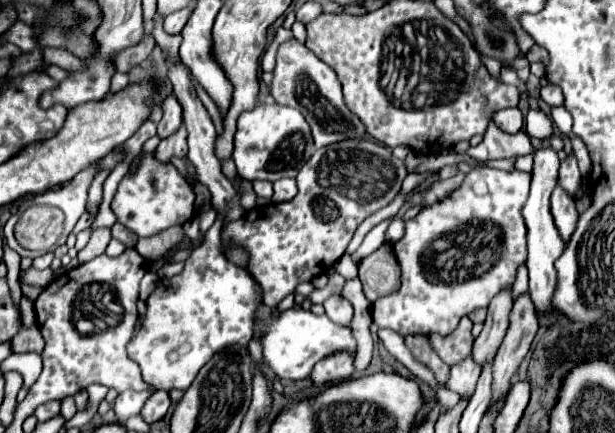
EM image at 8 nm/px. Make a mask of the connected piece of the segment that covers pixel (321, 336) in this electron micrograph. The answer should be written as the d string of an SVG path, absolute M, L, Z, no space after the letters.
M303 308L297 310L285 310L279 318L255 324L255 330L263 332L263 358L265 364L275 370L279 378L285 380L303 380L309 378L313 372L313 366L323 360L325 356L331 356L333 352L355 352L357 342L353 338L353 332L349 326L333 324L325 314L315 316L313 312L307 312Z

